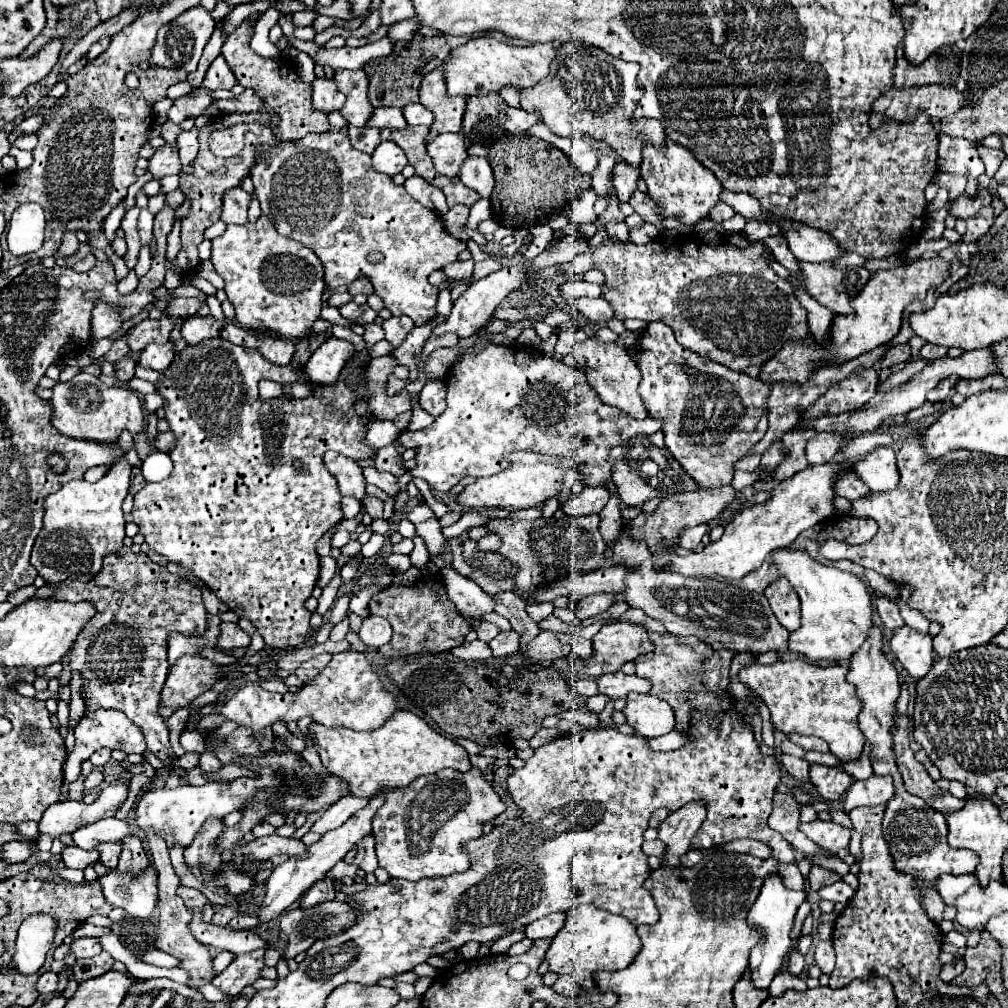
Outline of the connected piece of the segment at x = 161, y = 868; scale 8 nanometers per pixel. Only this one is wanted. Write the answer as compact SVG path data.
M146 833L146 841L148 841L148 849L150 849L150 859L152 859L152 865L154 869L158 871L158 897L160 897L160 923L158 923L158 937L156 937L156 949L176 957L180 961L178 967L182 967L192 983L190 987L192 989L198 989L202 987L204 983L210 983L216 973L214 973L214 967L212 967L212 955L208 951L206 945L202 945L196 937L192 937L190 933L190 921L192 921L192 913L186 909L184 901L176 895L176 887L180 883L178 875L174 873L172 865L170 865L170 855L168 855L168 847L166 843L158 837L158 835L152 835L152 833Z

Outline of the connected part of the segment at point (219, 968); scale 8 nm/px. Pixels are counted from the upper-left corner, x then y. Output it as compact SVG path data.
M222 951L222 953L218 953L216 957L214 957L214 967L216 967L216 973L222 973L232 961L236 959L236 955L234 953L228 953L228 951Z

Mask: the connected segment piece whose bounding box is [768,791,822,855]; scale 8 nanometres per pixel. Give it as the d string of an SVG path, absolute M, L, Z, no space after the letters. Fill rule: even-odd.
M778 791L774 795L774 809L768 817L768 825L778 831L792 847L806 855L822 855L822 849L814 845L800 829L800 805L794 801L792 793L782 793Z

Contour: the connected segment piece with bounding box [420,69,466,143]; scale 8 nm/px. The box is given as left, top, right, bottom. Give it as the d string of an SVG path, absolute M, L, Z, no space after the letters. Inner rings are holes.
M434 69L424 75L420 85L420 103L434 113L434 123L430 125L426 143L430 143L440 133L460 131L462 115L466 109L466 97L450 97L446 93L442 69Z

